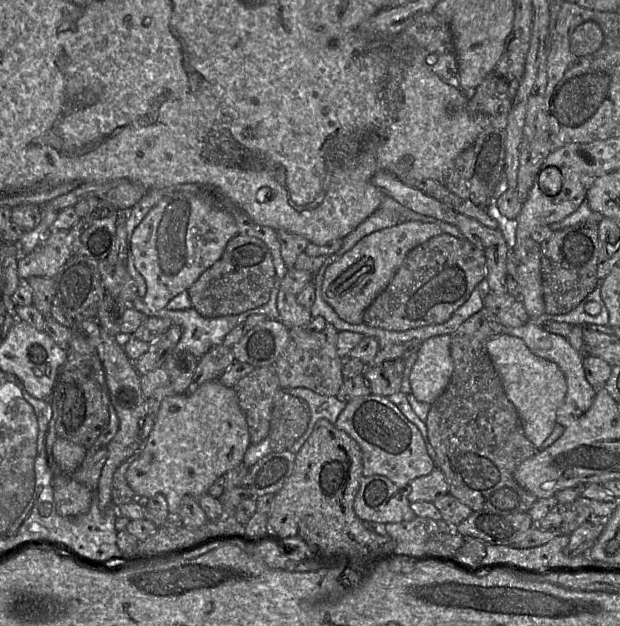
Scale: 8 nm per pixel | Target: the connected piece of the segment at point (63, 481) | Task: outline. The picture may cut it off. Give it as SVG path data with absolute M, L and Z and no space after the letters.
M58 474L52 480L57 513L61 516L77 516L86 513L92 503L93 494L84 484L67 474Z

